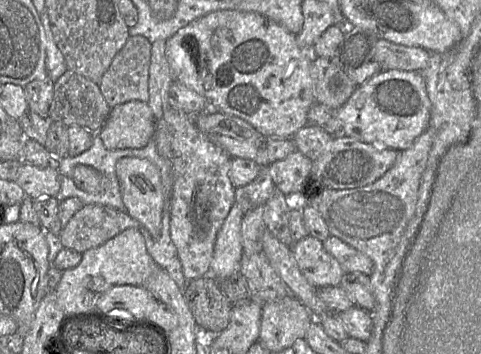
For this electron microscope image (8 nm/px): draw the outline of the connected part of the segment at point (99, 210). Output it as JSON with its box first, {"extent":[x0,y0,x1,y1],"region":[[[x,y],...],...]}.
{"extent":[60,204,119,253],"region":[[[86,204],[75,212],[60,232],[62,245],[83,253],[119,234],[118,222],[106,213],[104,207],[98,204]]]}

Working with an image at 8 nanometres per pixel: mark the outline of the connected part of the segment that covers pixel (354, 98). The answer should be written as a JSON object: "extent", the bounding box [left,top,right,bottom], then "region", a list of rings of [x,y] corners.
{"extent":[336,70,431,151],"region":[[[382,70],[357,86],[349,100],[336,110],[342,134],[397,151],[408,149],[428,127],[431,104],[425,80],[418,71]]]}

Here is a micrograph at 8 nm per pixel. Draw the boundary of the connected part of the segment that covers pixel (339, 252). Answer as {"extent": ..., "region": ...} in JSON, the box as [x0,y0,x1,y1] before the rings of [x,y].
{"extent":[323,235,374,275],"region":[[[330,235],[323,241],[323,246],[339,262],[345,273],[361,272],[366,275],[371,274],[374,267],[372,260],[339,238]]]}

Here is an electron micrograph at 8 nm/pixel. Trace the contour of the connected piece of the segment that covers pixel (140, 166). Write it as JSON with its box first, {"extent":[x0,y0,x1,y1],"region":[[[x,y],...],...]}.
{"extent":[115,157,165,238],"region":[[[123,157],[116,162],[115,170],[127,213],[140,222],[151,236],[154,238],[159,237],[165,198],[158,167],[146,159]]]}

